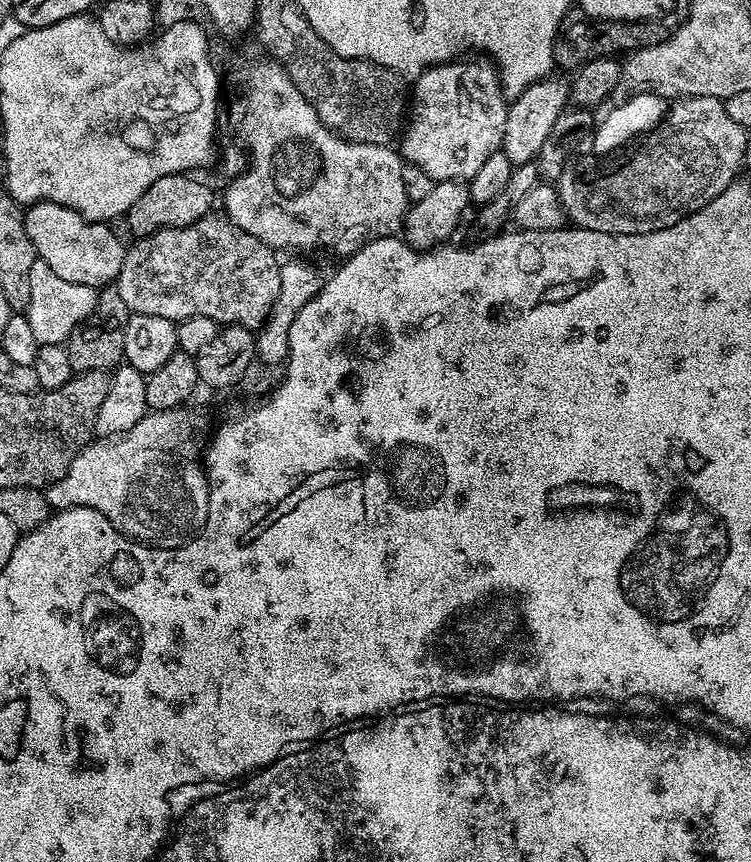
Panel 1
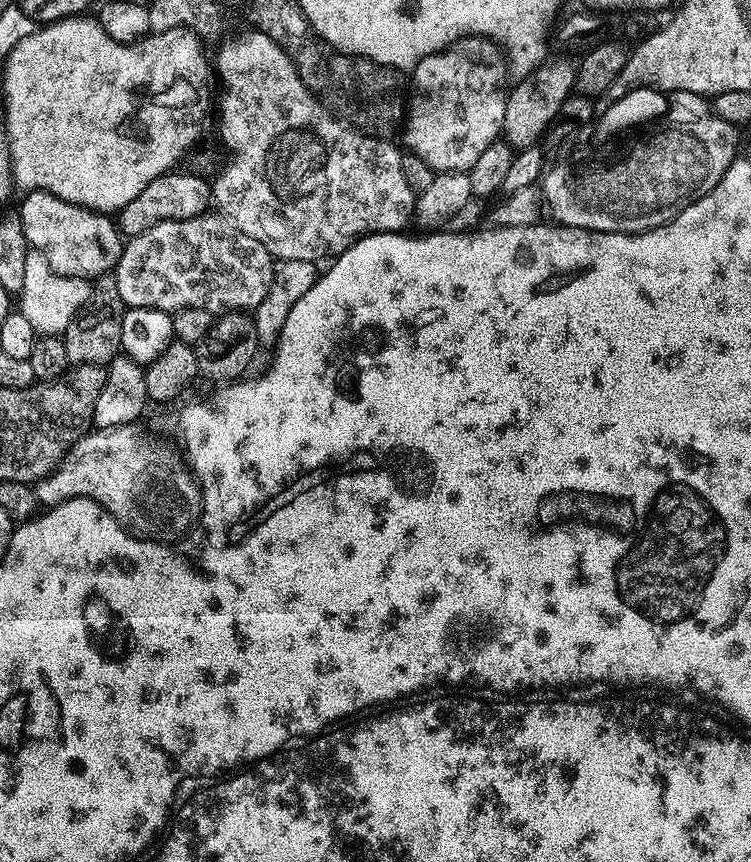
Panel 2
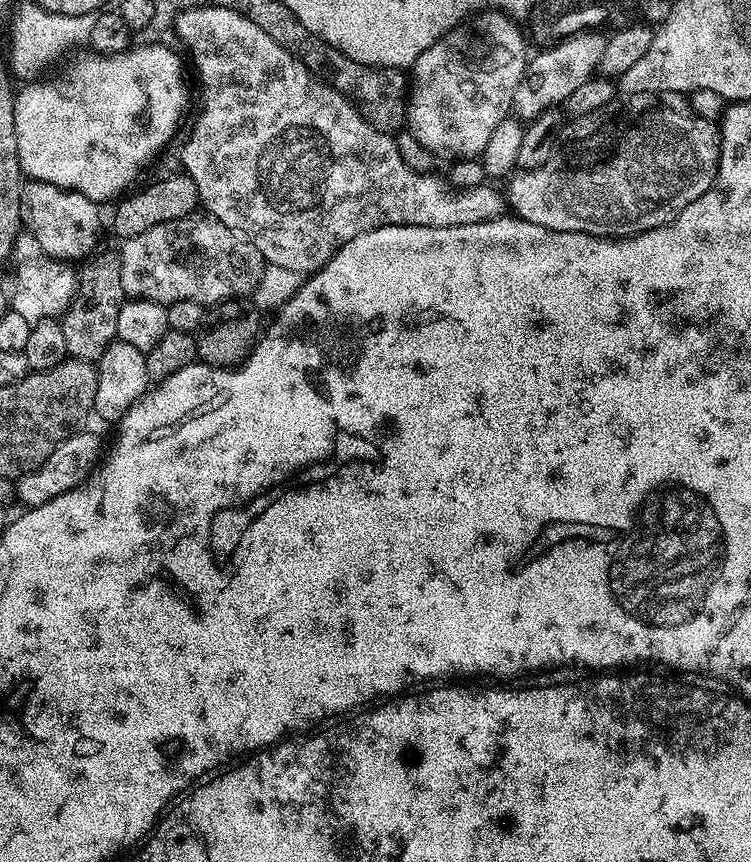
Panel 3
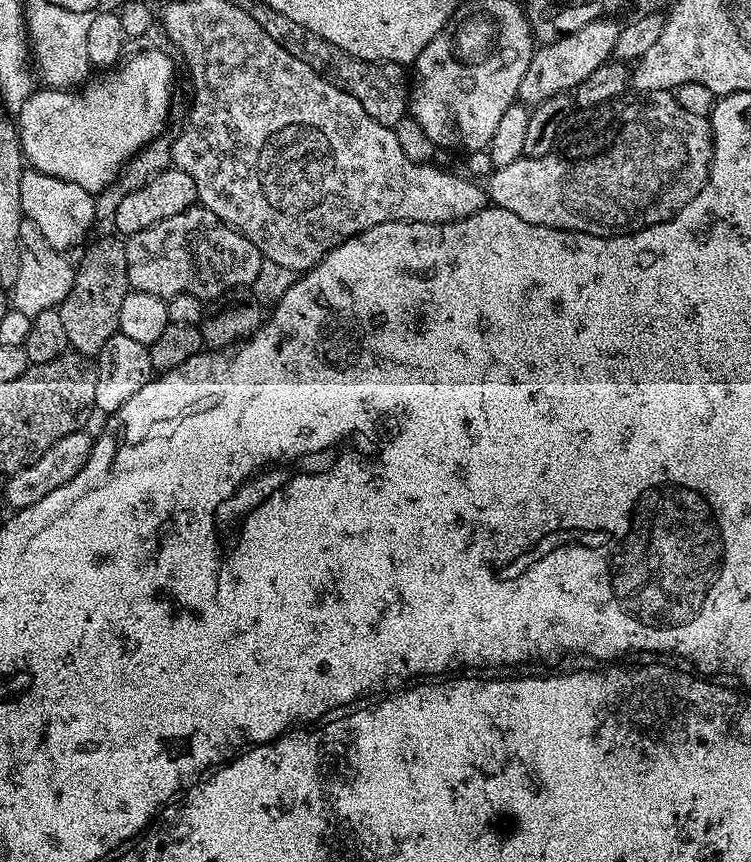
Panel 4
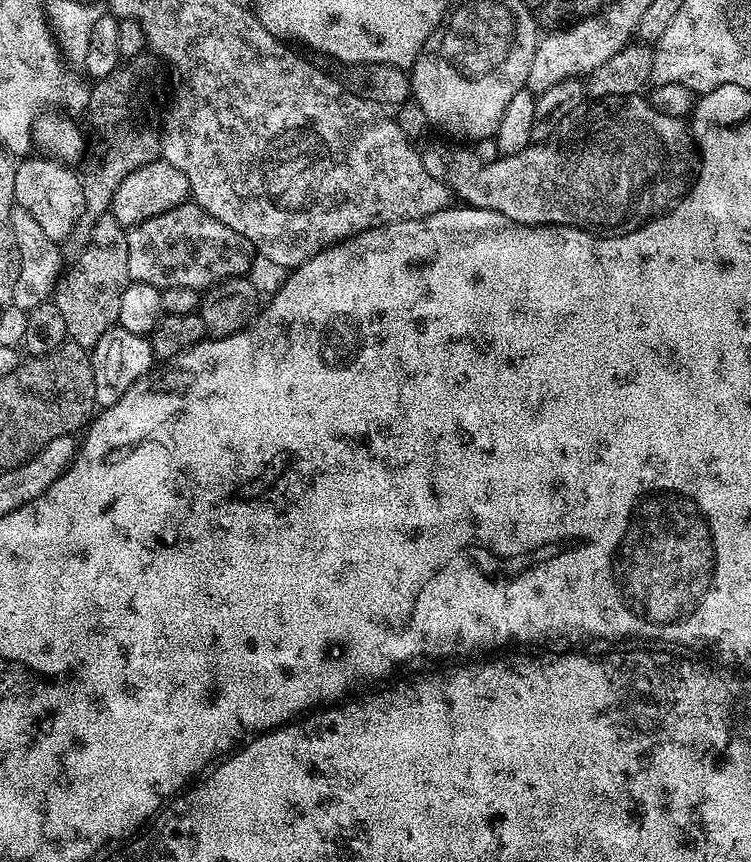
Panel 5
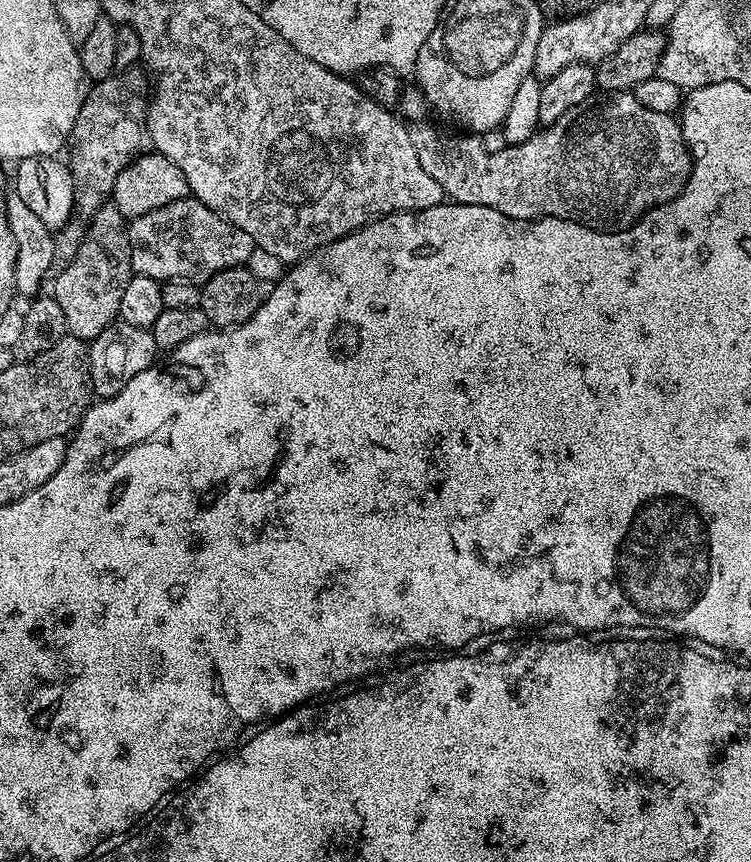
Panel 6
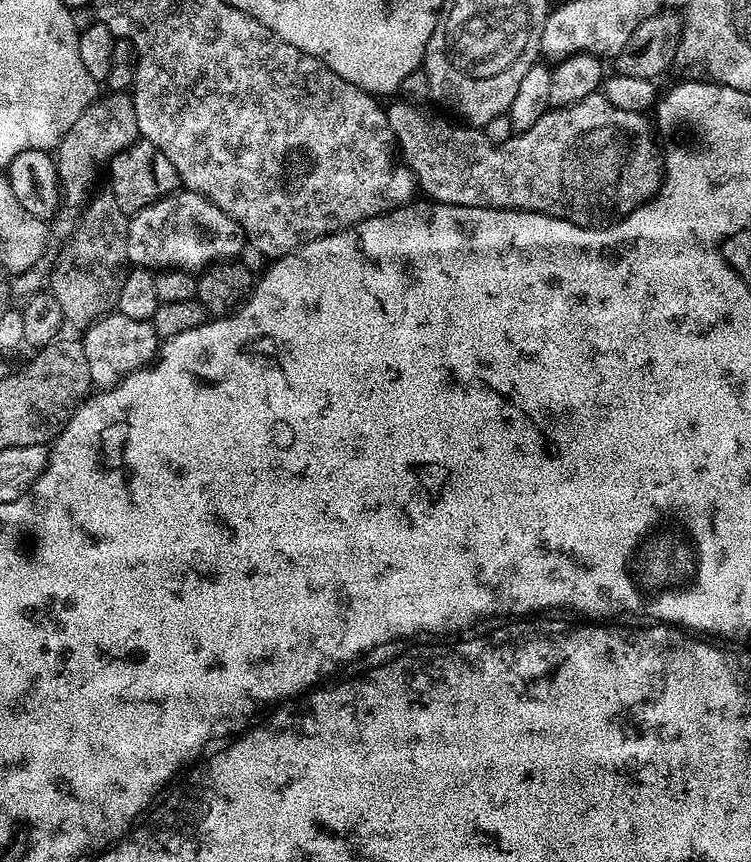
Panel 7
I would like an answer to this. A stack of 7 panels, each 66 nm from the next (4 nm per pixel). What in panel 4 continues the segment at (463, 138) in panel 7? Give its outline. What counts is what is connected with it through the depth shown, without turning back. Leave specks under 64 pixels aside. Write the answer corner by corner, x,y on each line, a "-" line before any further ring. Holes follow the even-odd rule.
671,91
657,92
641,100
641,104
618,109
609,120
598,117
589,132
584,128
565,131
552,152
542,158
523,155
510,162
510,166
495,169
486,180
489,201
495,207
510,210
510,214
518,214
522,222
595,236
666,222
706,186
712,165
712,125
708,116
690,114
690,110
676,103

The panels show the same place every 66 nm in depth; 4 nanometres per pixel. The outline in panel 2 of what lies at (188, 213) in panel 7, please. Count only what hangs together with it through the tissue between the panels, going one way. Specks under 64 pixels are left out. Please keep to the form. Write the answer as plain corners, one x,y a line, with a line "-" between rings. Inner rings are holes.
205,214
185,220
158,222
158,226
150,226
146,234
131,237
124,245
114,275
118,294
122,294
122,302
128,308
157,308
169,314
183,308
197,308
219,314
255,310
270,289
273,269
274,258
262,242
254,242
254,238
233,228
219,214

